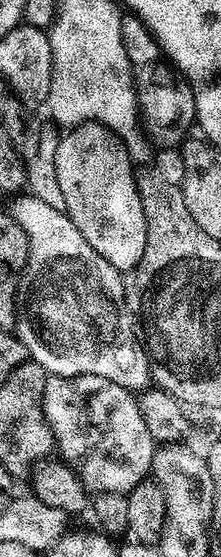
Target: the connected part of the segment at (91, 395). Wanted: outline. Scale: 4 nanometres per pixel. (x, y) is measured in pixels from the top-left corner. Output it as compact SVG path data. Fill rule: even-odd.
M52 374L45 380L45 396L43 397L43 411L45 412L45 420L49 424L49 428L55 437L55 450L58 457L68 468L75 473L81 480L81 484L92 495L96 494L127 494L133 488L137 488L137 484L148 481L151 465L153 464L153 456L157 449L157 443L149 432L144 418L141 417L141 408L139 407L139 399L132 391L126 390L121 384L113 384L113 380L105 380L105 376L89 376L82 374L81 376L61 376L60 374Z

